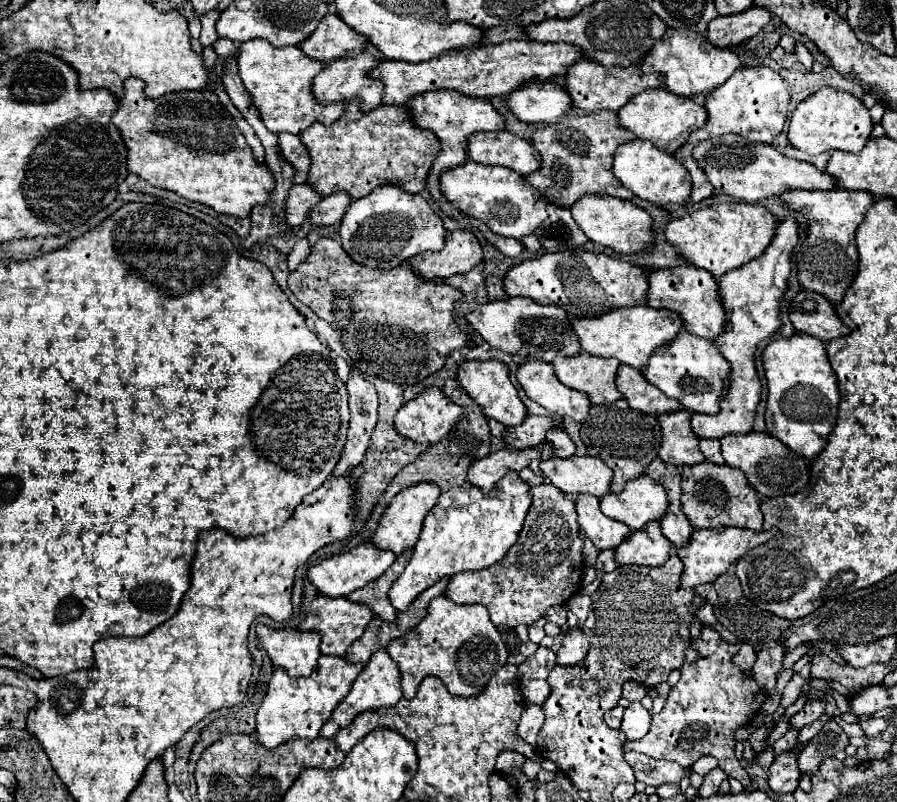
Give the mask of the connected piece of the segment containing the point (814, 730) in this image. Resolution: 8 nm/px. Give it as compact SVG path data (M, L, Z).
M821 714L821 718L819 718L817 722L813 722L813 724L807 726L807 728L801 728L801 730L799 730L799 742L807 742L807 740L811 740L815 734L819 734L819 730L823 728L823 724L825 724L827 720L829 720L827 714Z

